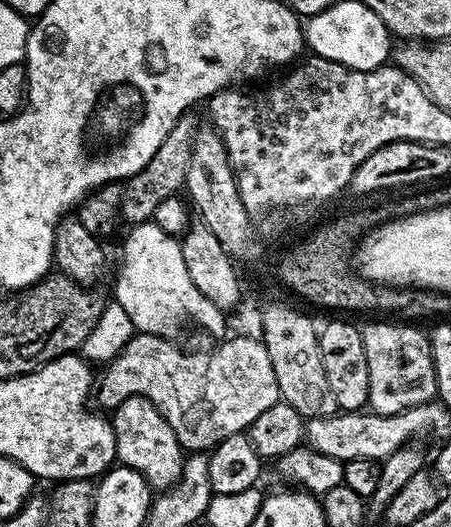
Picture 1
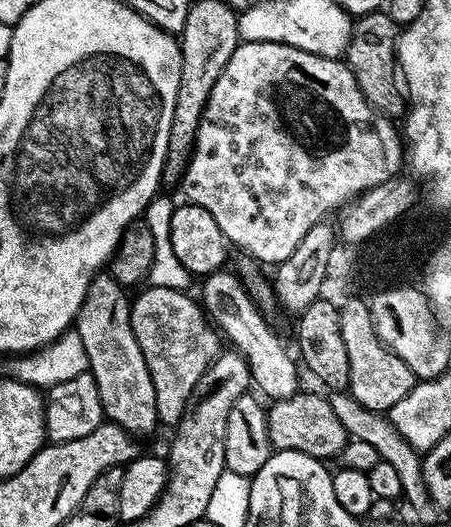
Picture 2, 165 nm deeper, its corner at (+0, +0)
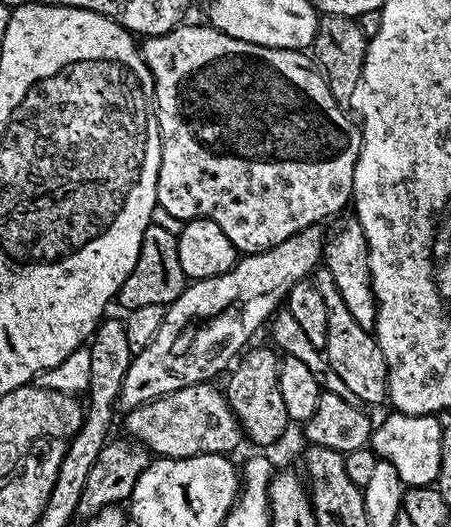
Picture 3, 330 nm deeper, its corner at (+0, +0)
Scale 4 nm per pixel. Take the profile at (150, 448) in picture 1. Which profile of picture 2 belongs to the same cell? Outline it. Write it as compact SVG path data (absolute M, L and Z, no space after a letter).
M102 270L86 290L86 298L76 315L74 330L78 338L82 338L82 346L86 346L88 371L96 379L98 398L105 417L133 436L143 438L147 432L158 428L160 415L156 409L154 382L150 378L142 346L138 346L138 338L134 338L131 313L129 293L113 276Z

